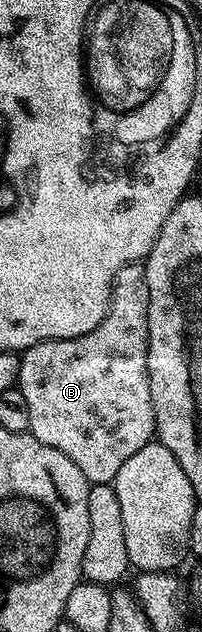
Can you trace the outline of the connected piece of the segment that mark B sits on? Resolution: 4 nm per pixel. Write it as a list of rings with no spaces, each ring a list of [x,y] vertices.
[[[141,263],[125,264],[116,270],[114,283],[110,286],[110,305],[106,311],[105,318],[92,330],[83,336],[77,336],[71,340],[45,340],[36,346],[27,348],[21,353],[22,365],[20,366],[20,378],[18,388],[28,401],[28,422],[30,423],[30,435],[36,437],[44,446],[52,446],[52,450],[60,450],[76,466],[80,466],[80,474],[91,484],[113,484],[116,474],[120,474],[120,466],[140,450],[140,446],[151,443],[155,439],[154,411],[152,410],[152,390],[148,382],[148,282],[146,281],[146,269]]]

